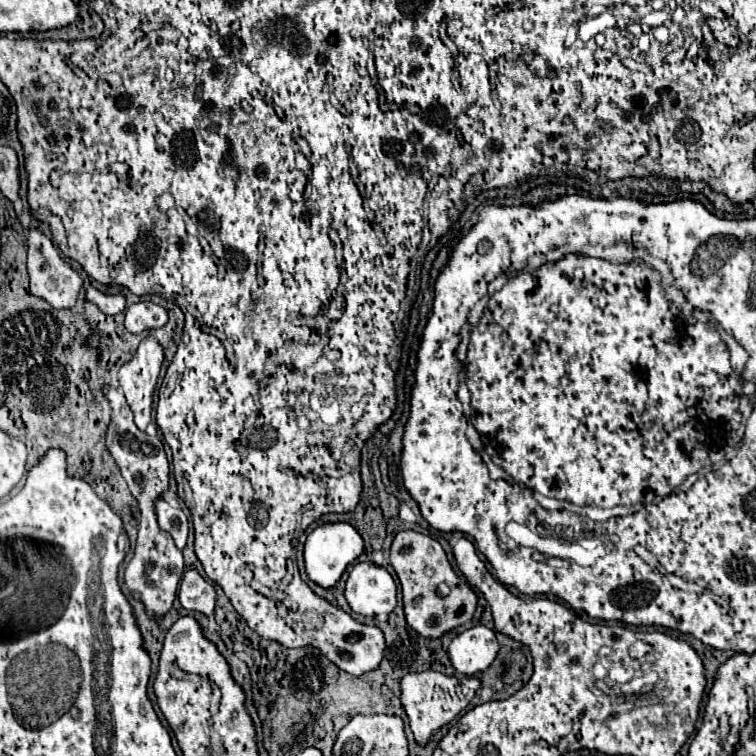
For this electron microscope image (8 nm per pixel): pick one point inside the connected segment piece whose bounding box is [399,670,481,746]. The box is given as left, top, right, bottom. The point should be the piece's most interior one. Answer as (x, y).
(430, 699)

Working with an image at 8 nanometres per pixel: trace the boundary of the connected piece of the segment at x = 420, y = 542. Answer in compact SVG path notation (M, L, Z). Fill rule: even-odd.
M407 530L407 532L399 532L393 540L391 546L391 566L401 582L401 592L403 592L403 608L405 608L405 620L407 624L421 634L423 638L441 638L443 634L447 634L453 628L463 626L465 622L469 622L475 614L477 608L477 596L471 590L469 582L465 578L461 578L459 574L453 572L445 550L441 548L441 544L437 540L433 540L431 536Z

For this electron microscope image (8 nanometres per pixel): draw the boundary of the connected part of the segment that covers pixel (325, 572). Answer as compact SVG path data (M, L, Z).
M323 524L319 528L315 528L307 542L305 542L305 570L311 582L319 584L321 588L333 588L337 584L337 580L341 578L341 574L345 572L345 568L355 562L359 558L359 554L363 552L363 538L359 536L359 532L345 524Z

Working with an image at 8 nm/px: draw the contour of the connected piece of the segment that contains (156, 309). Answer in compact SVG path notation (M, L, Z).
M137 302L125 312L125 328L131 334L141 334L145 330L161 328L167 324L167 310L153 302Z

